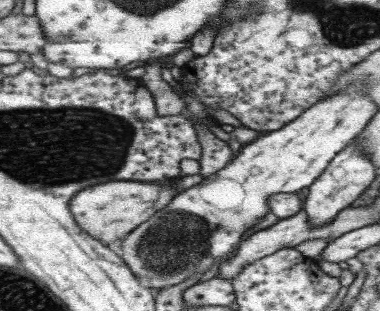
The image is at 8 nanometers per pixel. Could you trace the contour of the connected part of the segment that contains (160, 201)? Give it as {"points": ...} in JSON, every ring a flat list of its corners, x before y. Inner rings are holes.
{"points":[[100,183,94,187,86,187,70,199,70,213,74,215,78,227,82,227,86,233,108,245,116,239,123,239,126,233,130,233,134,227,150,219,160,207,168,205,168,201,176,195,172,191,174,185,160,185,160,183]]}

